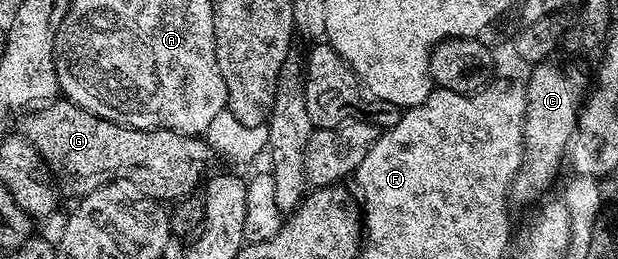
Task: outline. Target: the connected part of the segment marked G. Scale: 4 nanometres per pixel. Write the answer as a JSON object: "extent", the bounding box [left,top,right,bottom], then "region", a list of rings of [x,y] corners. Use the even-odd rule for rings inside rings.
{"extent":[22,100,213,200],"region":[[[66,100],[52,101],[31,113],[26,115],[28,118],[23,122],[22,137],[33,144],[42,165],[49,170],[51,166],[52,172],[60,174],[67,182],[107,184],[112,180],[119,180],[115,178],[132,178],[148,198],[178,200],[196,193],[195,185],[204,181],[208,173],[207,165],[213,158],[213,151],[206,137],[181,134],[177,130],[134,130],[132,126],[119,126],[101,116],[93,116],[93,112],[85,112],[85,108]]]}

